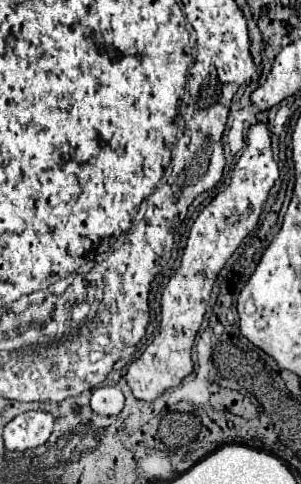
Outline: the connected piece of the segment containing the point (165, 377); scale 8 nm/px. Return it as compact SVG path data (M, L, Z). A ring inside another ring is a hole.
M257 122L247 132L247 148L231 172L231 184L223 192L219 192L193 222L181 266L169 278L161 296L159 334L127 370L127 384L133 390L135 398L155 400L167 388L177 386L193 370L191 346L203 322L213 282L231 254L239 248L243 238L257 226L261 208L277 178L279 168L271 154L269 128L265 122Z

